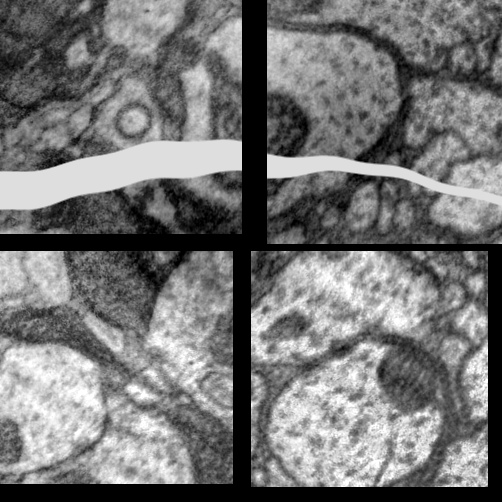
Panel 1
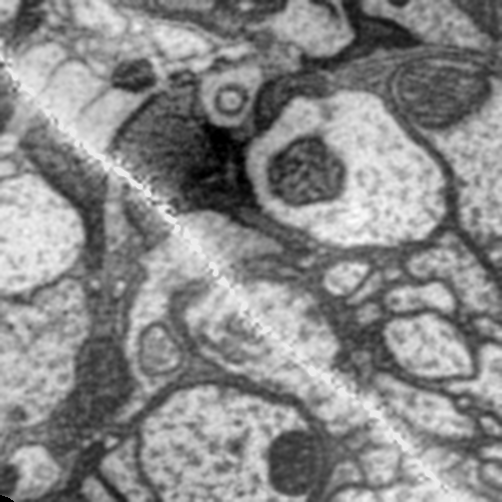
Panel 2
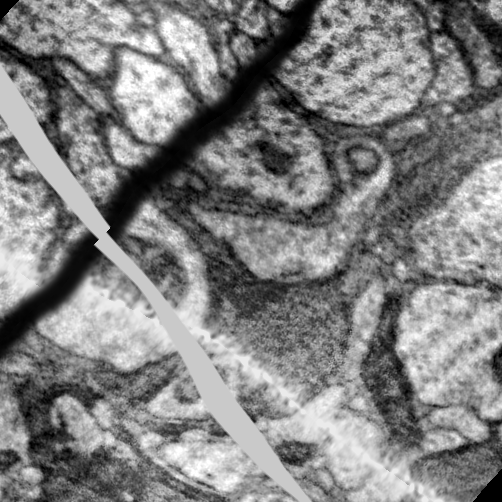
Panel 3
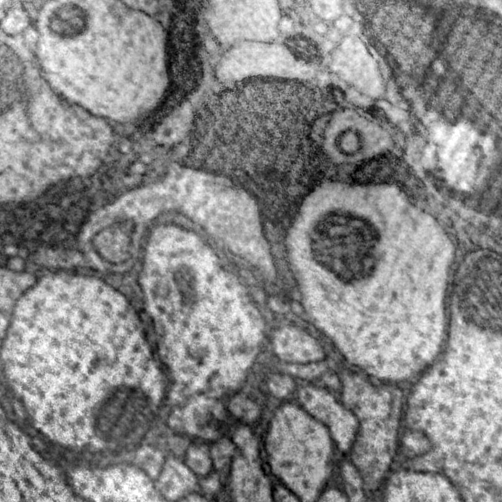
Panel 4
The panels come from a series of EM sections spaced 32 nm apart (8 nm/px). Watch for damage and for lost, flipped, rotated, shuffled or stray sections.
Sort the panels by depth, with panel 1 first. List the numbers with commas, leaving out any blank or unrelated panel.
1, 2, 4, 3

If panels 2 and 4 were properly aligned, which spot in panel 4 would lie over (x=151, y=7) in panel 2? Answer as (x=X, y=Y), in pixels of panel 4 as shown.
(x=365, y=22)

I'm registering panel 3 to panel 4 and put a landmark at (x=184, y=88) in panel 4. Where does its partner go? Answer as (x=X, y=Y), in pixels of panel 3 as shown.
(x=374, y=351)

